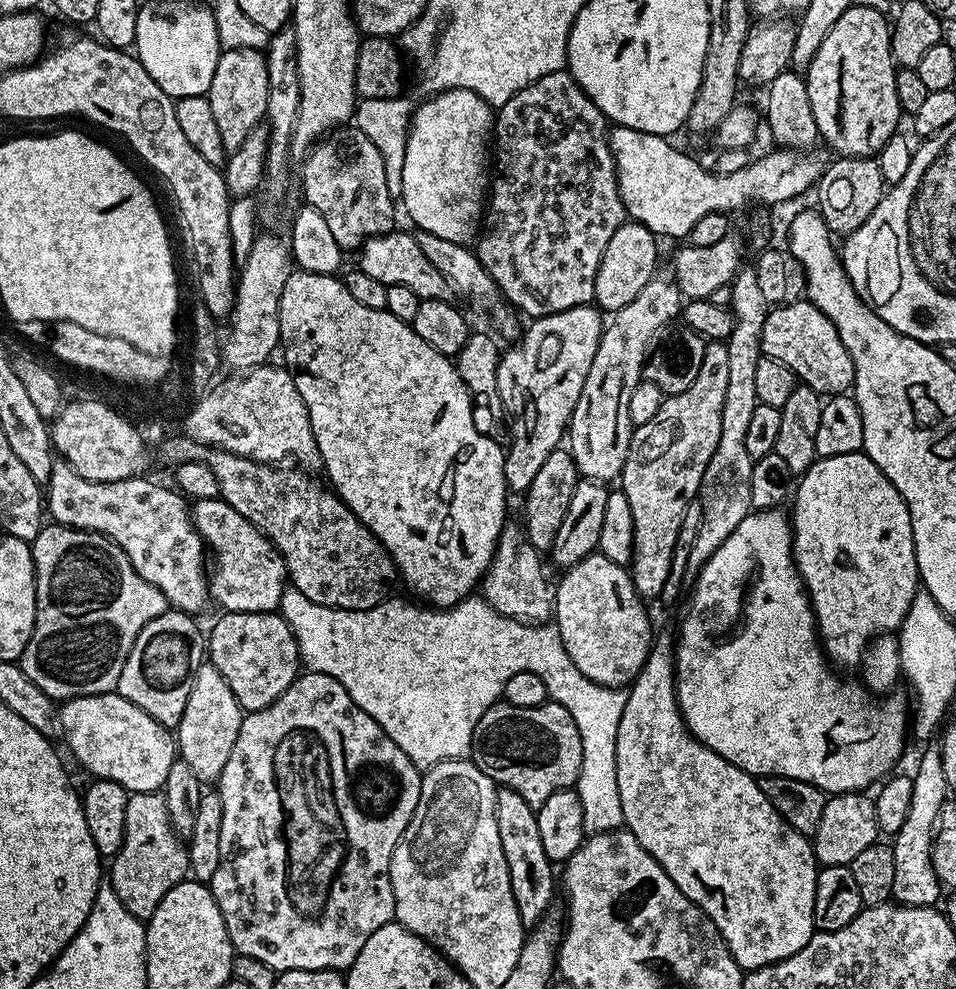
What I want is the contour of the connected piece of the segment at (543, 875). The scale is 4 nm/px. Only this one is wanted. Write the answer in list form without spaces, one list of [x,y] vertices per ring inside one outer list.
[[[497,787],[494,818],[498,818],[498,838],[502,838],[502,854],[506,854],[506,866],[510,870],[510,890],[514,894],[514,906],[518,906],[520,920],[525,926],[533,926],[552,908],[552,895],[558,892],[558,880],[552,877],[554,862],[546,858],[542,837],[538,835],[536,809],[509,788]]]

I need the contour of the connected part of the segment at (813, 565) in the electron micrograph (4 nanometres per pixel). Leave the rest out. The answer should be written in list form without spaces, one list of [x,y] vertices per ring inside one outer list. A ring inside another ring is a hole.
[[[863,451],[819,457],[799,477],[794,488],[794,495],[790,500],[791,504],[792,559],[796,562],[796,569],[800,571],[800,581],[804,583],[804,591],[808,593],[808,598],[812,602],[812,612],[816,615],[818,639],[833,665],[839,666],[841,669],[855,669],[860,663],[860,655],[863,654],[864,647],[872,637],[892,634],[899,629],[900,623],[906,618],[906,610],[910,610],[910,602],[917,594],[920,584],[920,571],[916,565],[910,510],[904,499],[898,494],[896,487],[886,478],[886,474],[882,474],[882,470],[878,470],[876,463],[870,457],[864,455]]]

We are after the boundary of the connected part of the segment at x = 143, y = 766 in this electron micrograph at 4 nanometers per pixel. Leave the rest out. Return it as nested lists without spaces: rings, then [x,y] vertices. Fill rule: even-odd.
[[[115,690],[63,701],[58,708],[58,728],[64,731],[73,758],[89,772],[89,777],[118,782],[130,794],[161,791],[170,766],[178,758],[173,733]]]

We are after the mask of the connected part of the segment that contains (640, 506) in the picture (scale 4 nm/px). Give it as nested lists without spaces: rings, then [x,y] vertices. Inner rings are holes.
[[[724,342],[705,343],[702,366],[694,382],[690,382],[686,390],[668,396],[662,402],[658,414],[650,418],[650,422],[635,425],[630,450],[626,454],[626,466],[620,472],[618,488],[630,501],[632,519],[632,581],[636,592],[648,602],[659,598],[662,586],[666,586],[666,578],[670,574],[670,558],[674,558],[674,542],[678,542],[678,530],[682,530],[686,506],[690,506],[690,502],[699,497],[702,474],[706,474],[706,466],[710,466],[710,458],[714,458],[718,437],[722,434],[722,402],[726,402],[728,383],[727,349],[727,343]]]

